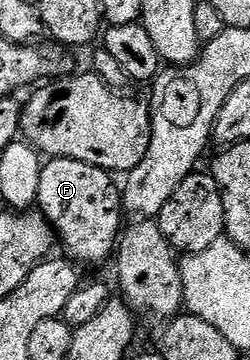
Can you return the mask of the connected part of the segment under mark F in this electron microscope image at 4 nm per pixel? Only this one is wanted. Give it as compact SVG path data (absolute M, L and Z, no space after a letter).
M51 158L43 164L37 208L51 223L58 243L68 252L64 253L76 265L103 264L116 255L125 213L121 188L115 180L112 173L89 166L89 162Z

